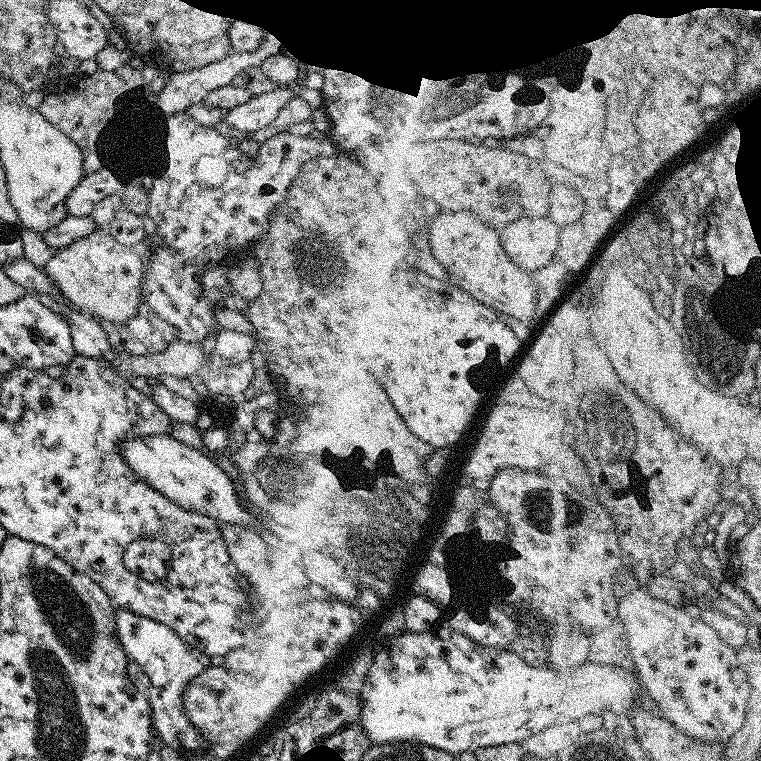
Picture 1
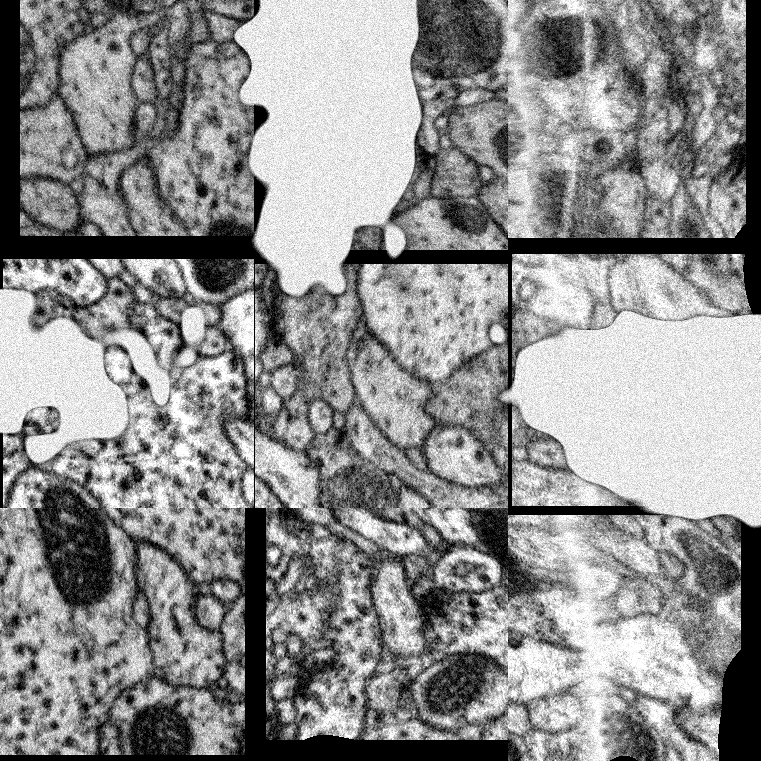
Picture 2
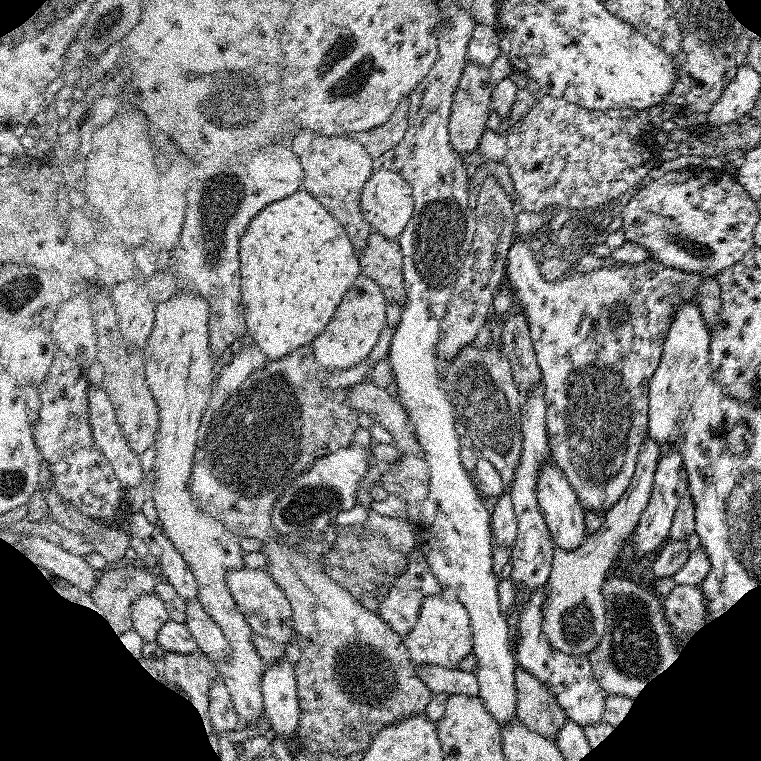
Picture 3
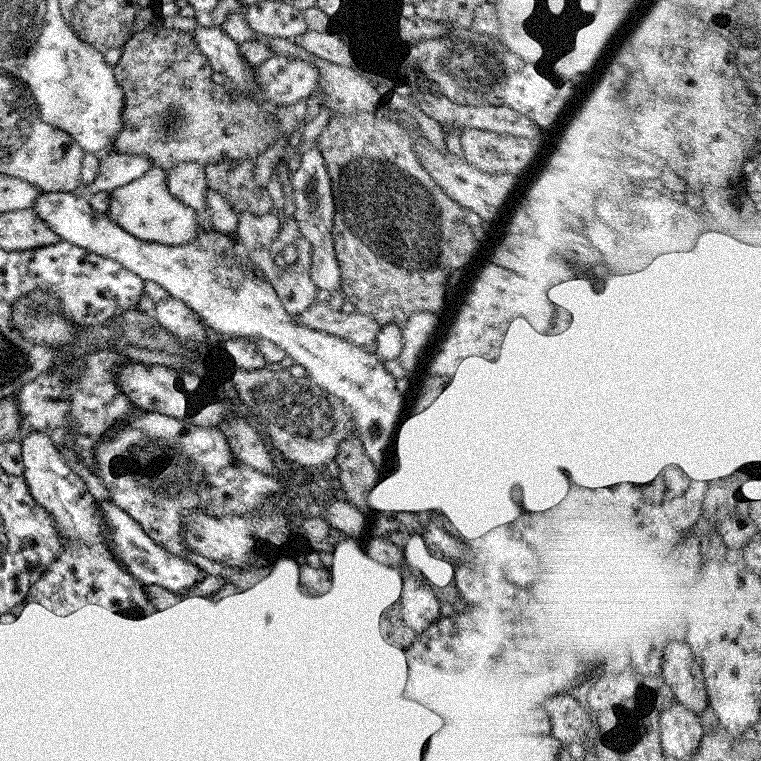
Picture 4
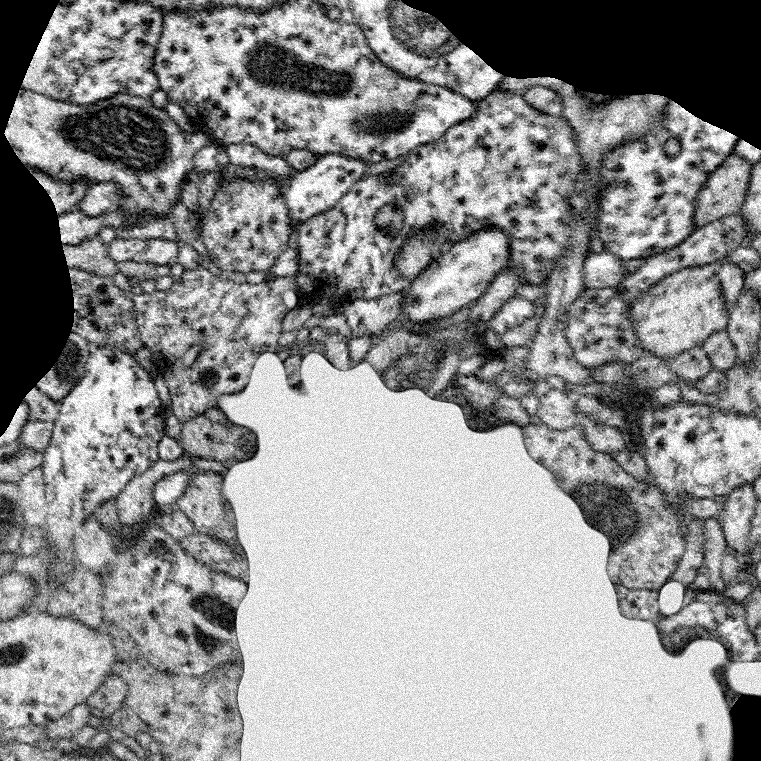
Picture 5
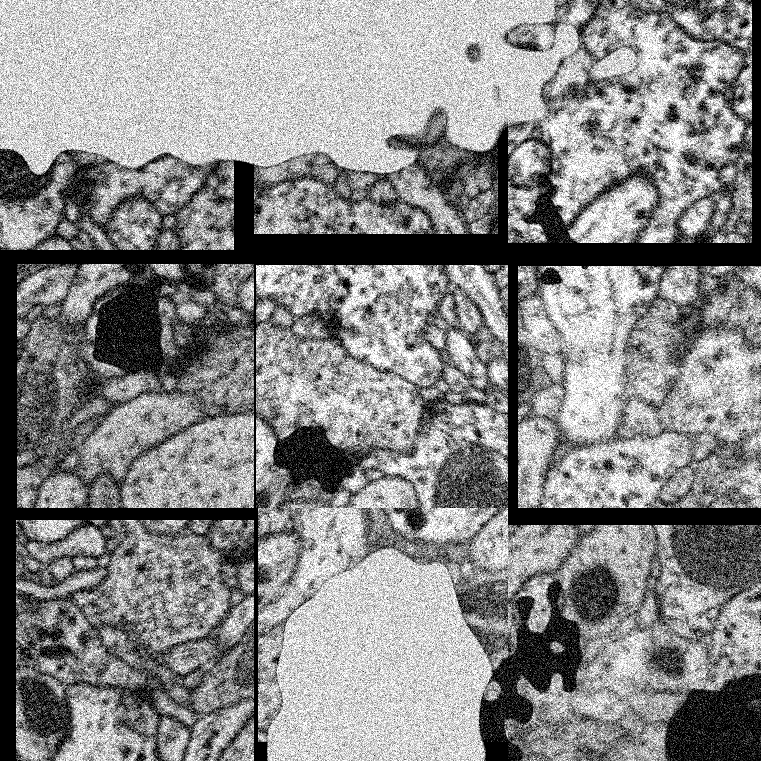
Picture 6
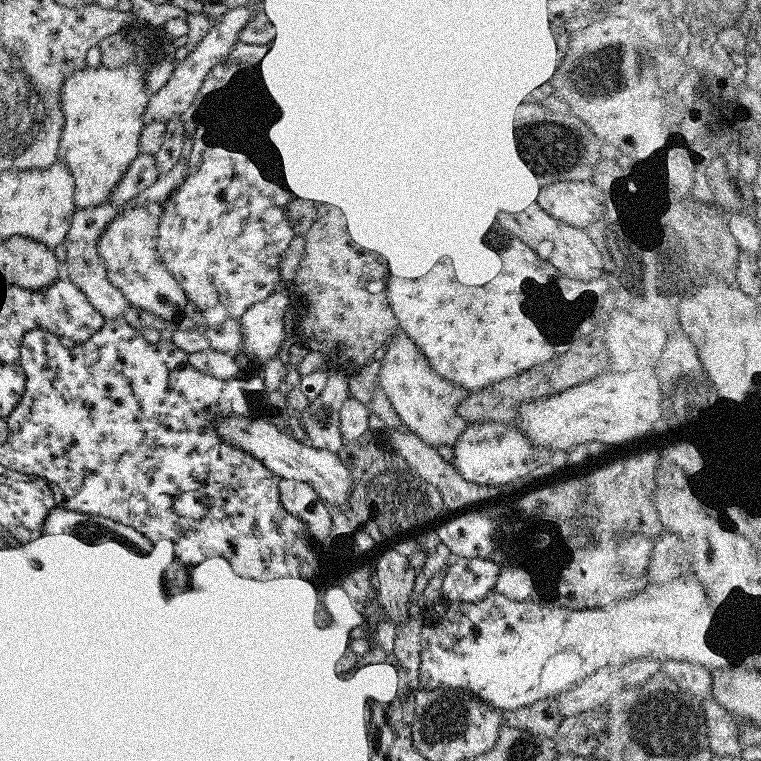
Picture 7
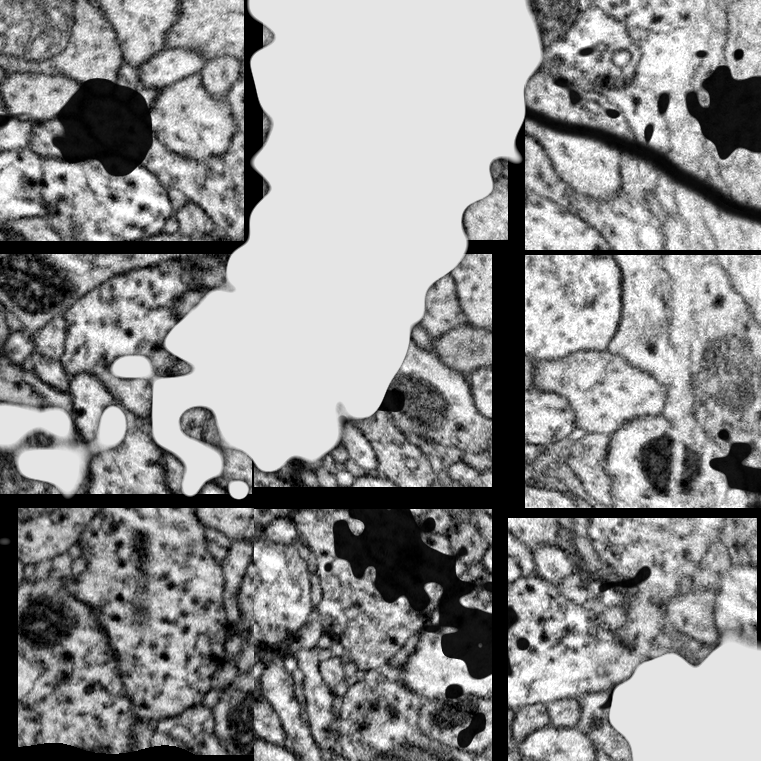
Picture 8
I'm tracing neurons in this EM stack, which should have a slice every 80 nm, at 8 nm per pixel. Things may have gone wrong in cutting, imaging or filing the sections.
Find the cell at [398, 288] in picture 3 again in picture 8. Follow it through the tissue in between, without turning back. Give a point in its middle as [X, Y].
[464, 350]

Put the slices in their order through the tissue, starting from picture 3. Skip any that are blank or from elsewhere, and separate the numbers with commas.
3, 4, 8, 5, 1, 6, 7, 2

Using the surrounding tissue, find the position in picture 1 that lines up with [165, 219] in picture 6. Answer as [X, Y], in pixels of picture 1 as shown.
[212, 668]

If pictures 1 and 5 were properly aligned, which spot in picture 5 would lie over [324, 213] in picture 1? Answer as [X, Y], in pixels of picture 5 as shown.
[633, 543]

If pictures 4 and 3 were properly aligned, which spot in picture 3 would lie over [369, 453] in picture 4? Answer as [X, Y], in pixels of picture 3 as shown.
[454, 300]

